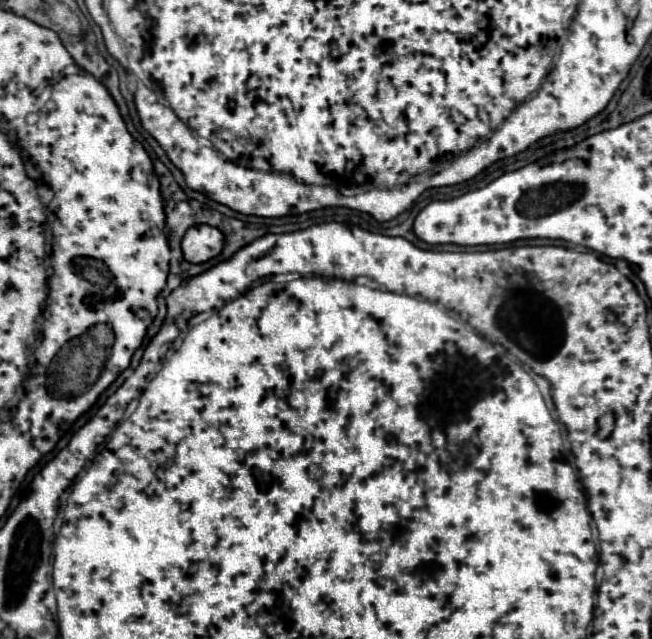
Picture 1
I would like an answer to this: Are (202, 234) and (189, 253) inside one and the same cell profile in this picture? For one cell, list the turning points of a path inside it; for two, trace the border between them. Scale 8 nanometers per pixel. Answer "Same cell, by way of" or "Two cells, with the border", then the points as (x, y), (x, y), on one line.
Same cell, by way of (198, 244)

